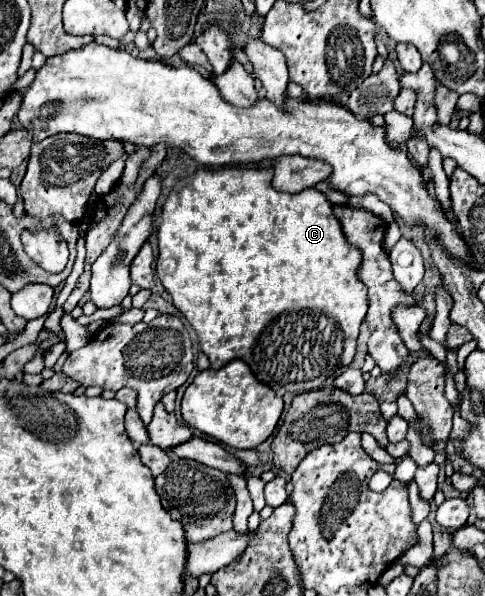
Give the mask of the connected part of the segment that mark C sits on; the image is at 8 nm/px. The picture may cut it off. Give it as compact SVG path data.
M222 168L222 170L198 170L182 180L178 180L168 194L164 206L162 206L162 222L158 228L158 258L156 258L156 274L166 288L166 292L172 296L172 304L184 314L184 318L192 324L192 328L198 334L200 346L204 354L210 358L210 368L218 370L230 360L244 360L254 376L270 386L278 396L284 396L286 392L308 392L314 388L324 386L324 382L334 376L342 366L348 366L354 358L356 350L356 338L360 324L368 312L368 298L366 288L358 278L358 270L362 264L362 252L354 248L340 226L340 220L332 212L332 204L326 200L322 192L316 188L306 188L298 194L278 192L272 186L272 168Z

